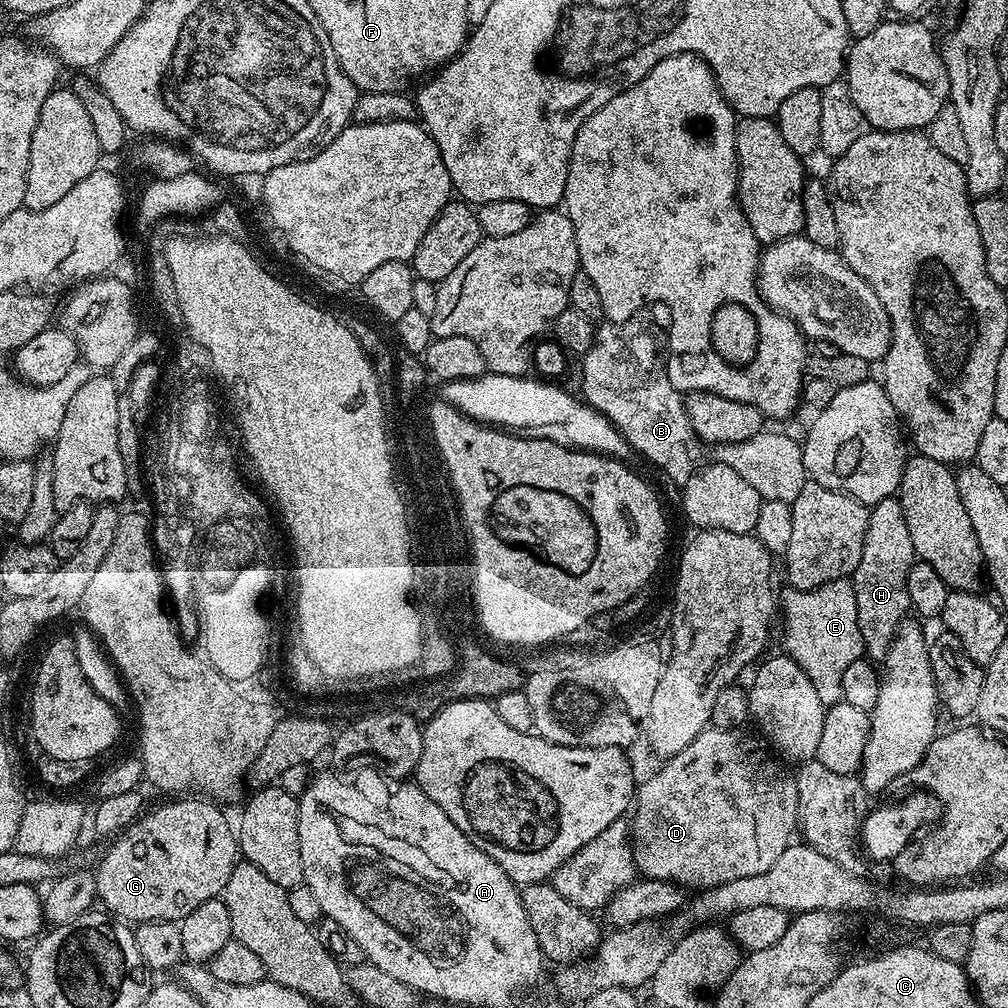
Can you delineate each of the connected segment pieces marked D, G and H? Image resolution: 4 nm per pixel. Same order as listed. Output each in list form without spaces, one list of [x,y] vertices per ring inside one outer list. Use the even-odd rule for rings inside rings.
[[[709,726],[704,729],[702,734],[698,734],[698,738],[694,738],[694,742],[690,742],[690,746],[686,746],[686,750],[682,750],[677,756],[665,759],[661,763],[664,765],[645,784],[643,781],[637,787],[634,793],[634,811],[630,816],[630,839],[632,853],[636,856],[636,866],[641,877],[650,880],[671,880],[673,884],[679,884],[685,890],[691,890],[691,888],[694,888],[692,890],[703,890],[726,882],[734,882],[734,878],[750,878],[750,874],[762,874],[766,870],[770,870],[770,866],[774,866],[774,862],[778,862],[782,850],[788,848],[798,828],[796,777],[792,774],[787,776],[782,770],[784,768],[763,747],[760,749],[750,737],[743,736],[744,734],[740,730]]]
[[[172,798],[169,804],[160,804],[156,809],[145,811],[139,820],[134,821],[130,827],[124,832],[119,833],[111,841],[112,844],[105,852],[104,857],[100,860],[100,865],[94,868],[96,873],[96,894],[99,903],[102,905],[113,917],[119,918],[124,922],[131,922],[133,925],[145,924],[146,922],[158,922],[159,920],[171,920],[179,922],[186,918],[186,914],[190,914],[190,910],[198,910],[198,906],[202,906],[202,902],[210,902],[217,899],[223,893],[226,882],[230,882],[230,874],[234,870],[234,866],[238,863],[238,836],[232,828],[228,825],[228,820],[219,812],[215,803],[209,802],[204,798]]]
[[[891,496],[871,505],[862,558],[858,558],[858,566],[850,577],[854,602],[858,602],[858,630],[862,630],[864,651],[869,661],[883,661],[900,623],[909,613],[906,578],[917,559],[914,542],[910,542],[910,526],[906,526],[906,514],[902,514],[899,499]]]

